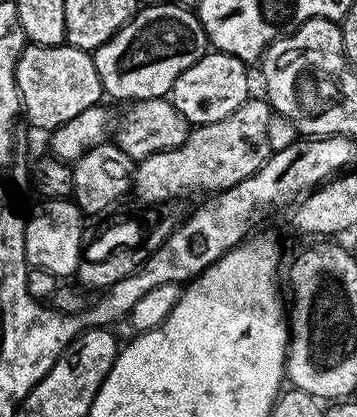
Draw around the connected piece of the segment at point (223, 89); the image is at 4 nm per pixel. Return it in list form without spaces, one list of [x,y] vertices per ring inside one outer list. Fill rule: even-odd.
[[[211,50],[202,55],[196,65],[184,69],[184,73],[176,77],[168,98],[192,125],[224,121],[228,113],[236,113],[236,109],[240,109],[240,105],[251,98],[250,75],[246,71],[249,71],[248,64],[240,61],[240,57]]]

